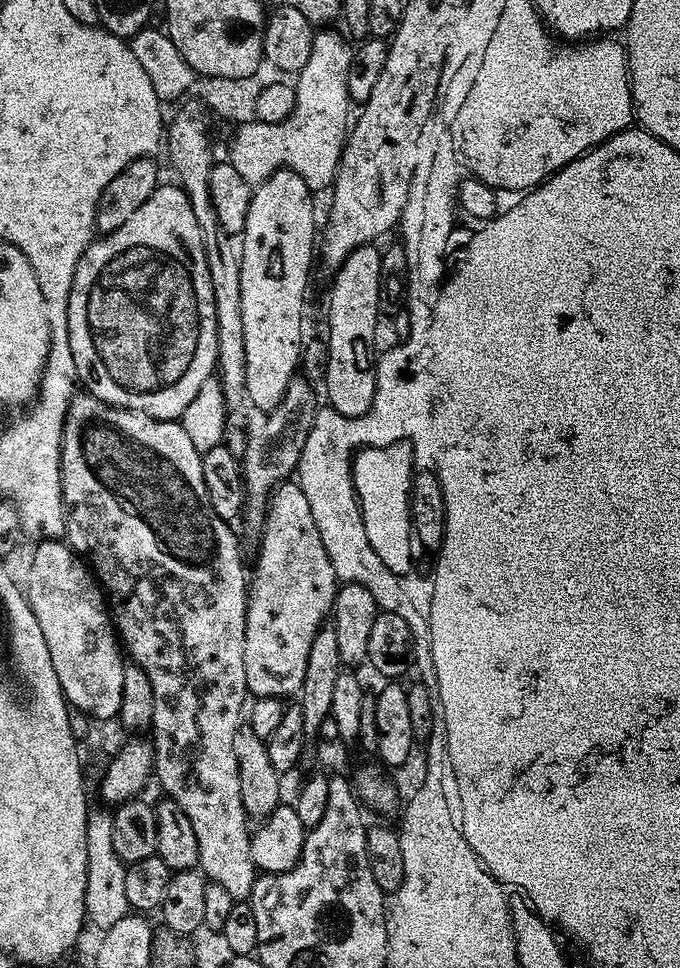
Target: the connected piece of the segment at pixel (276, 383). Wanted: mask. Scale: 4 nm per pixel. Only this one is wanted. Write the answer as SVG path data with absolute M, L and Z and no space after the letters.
M275 172L273 176L271 176L266 183L259 185L252 193L252 205L250 206L250 214L246 218L246 226L244 227L242 233L242 241L244 240L244 248L242 244L242 255L240 257L240 261L242 262L242 322L246 326L246 396L249 396L252 399L252 404L256 408L261 408L264 411L264 414L271 414L275 411L276 407L282 402L284 395L286 394L286 390L290 386L290 382L294 379L297 379L298 372L296 372L296 367L300 364L300 351L304 348L304 299L308 296L308 279L312 276L312 256L314 260L314 253L318 248L318 224L316 228L316 208L312 205L312 199L314 199L314 193L312 189L306 186L306 182L300 177L298 174L294 174L293 172Z

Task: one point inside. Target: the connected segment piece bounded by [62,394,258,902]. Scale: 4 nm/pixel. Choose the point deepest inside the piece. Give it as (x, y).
(139, 513)

